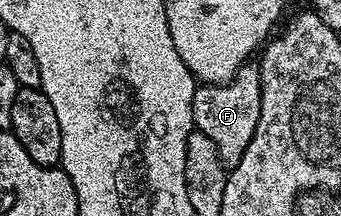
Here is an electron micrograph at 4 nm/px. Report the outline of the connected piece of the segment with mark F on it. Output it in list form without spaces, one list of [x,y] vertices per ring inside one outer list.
[[[245,64],[229,82],[216,85],[197,85],[192,97],[192,121],[195,129],[201,130],[214,142],[214,148],[220,146],[245,146],[258,128],[260,109],[262,108],[262,84],[260,67],[256,64]]]

